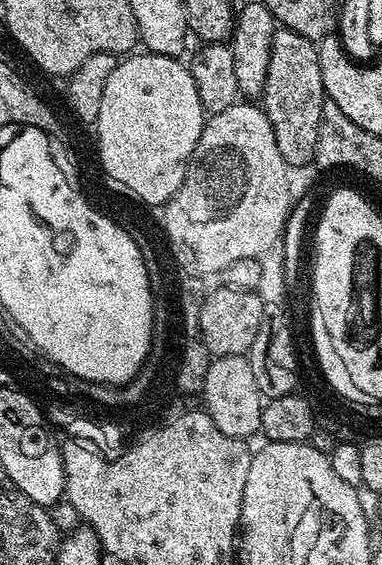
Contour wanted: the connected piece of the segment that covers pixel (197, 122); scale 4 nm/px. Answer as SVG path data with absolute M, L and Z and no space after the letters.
M146 51L124 56L101 94L103 117L97 115L104 163L119 176L119 181L127 181L131 197L140 197L145 204L156 207L166 205L181 187L205 120L197 83L193 83L190 68L181 62L179 57Z

